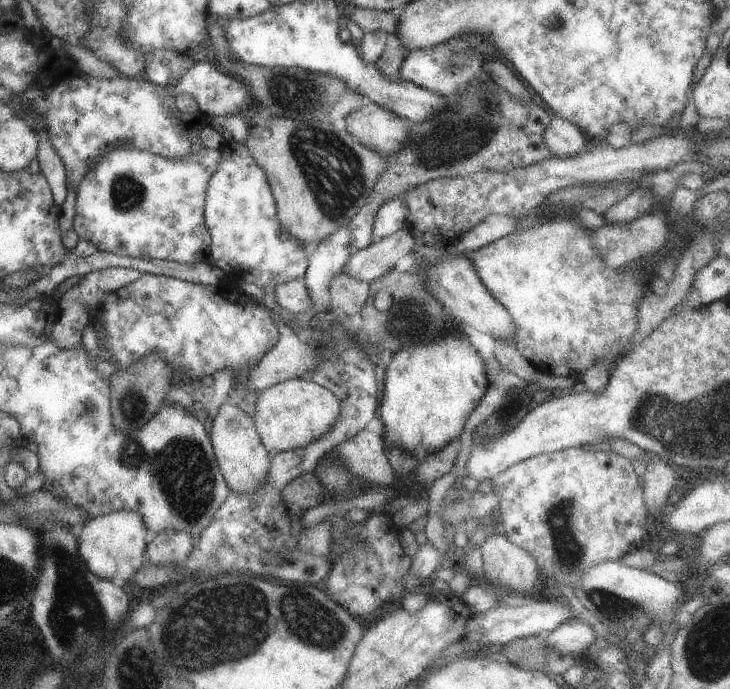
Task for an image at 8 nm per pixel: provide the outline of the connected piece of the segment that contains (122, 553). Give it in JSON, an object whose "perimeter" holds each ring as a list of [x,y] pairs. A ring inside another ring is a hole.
{"perimeter":[[[113,510],[113,512],[109,512],[109,514],[90,517],[78,527],[75,533],[79,558],[85,562],[87,570],[89,570],[91,574],[95,574],[97,578],[110,580],[119,584],[129,582],[131,576],[133,576],[145,562],[145,532],[145,526],[143,526],[143,520],[139,518],[139,514],[129,512],[128,510]]]}

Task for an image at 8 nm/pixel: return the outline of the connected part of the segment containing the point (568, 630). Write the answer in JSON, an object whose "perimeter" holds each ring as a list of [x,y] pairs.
{"perimeter":[[[567,620],[559,624],[543,638],[543,650],[555,650],[559,654],[579,654],[595,641],[590,620]]]}

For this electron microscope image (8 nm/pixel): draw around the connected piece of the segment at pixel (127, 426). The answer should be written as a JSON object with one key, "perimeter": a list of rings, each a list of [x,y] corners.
{"perimeter":[[[147,354],[139,362],[126,366],[127,370],[115,371],[107,382],[109,386],[109,408],[111,422],[115,428],[123,430],[123,434],[131,435],[143,426],[151,414],[159,408],[171,382],[171,368],[157,354]]]}

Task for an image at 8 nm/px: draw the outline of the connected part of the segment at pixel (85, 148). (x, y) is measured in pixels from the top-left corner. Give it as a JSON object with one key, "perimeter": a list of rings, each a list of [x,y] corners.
{"perimeter":[[[83,72],[73,75],[75,76],[70,75],[52,83],[48,90],[43,90],[41,84],[37,82],[21,93],[21,102],[31,104],[43,116],[47,142],[51,142],[55,154],[61,159],[67,187],[75,190],[79,181],[87,174],[87,170],[91,170],[95,162],[112,148],[142,150],[153,156],[175,160],[175,158],[187,158],[187,154],[193,154],[204,147],[199,134],[203,128],[212,123],[206,119],[205,114],[198,111],[194,114],[180,113],[175,108],[174,98],[167,96],[167,90],[175,84],[175,80],[167,82],[165,86],[155,86],[143,77],[125,78],[118,74],[111,79],[98,79]]]}

